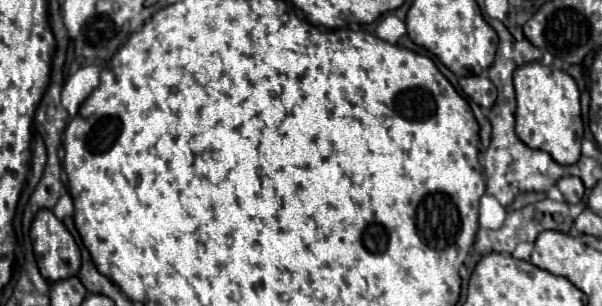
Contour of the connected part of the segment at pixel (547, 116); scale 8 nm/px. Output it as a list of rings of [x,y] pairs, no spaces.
[[[539,62],[523,64],[513,74],[517,96],[517,136],[533,150],[543,150],[559,164],[575,164],[581,156],[583,118],[577,82],[553,66],[541,66]]]

